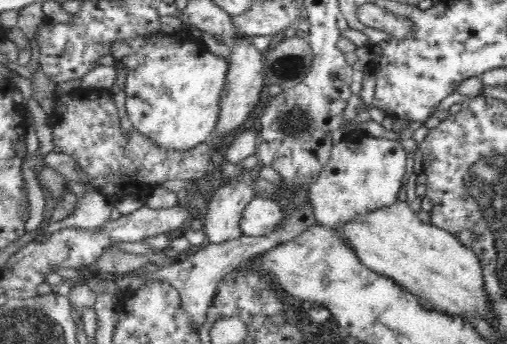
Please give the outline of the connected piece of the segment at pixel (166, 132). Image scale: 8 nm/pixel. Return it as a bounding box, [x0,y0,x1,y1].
[109,25,229,151]

